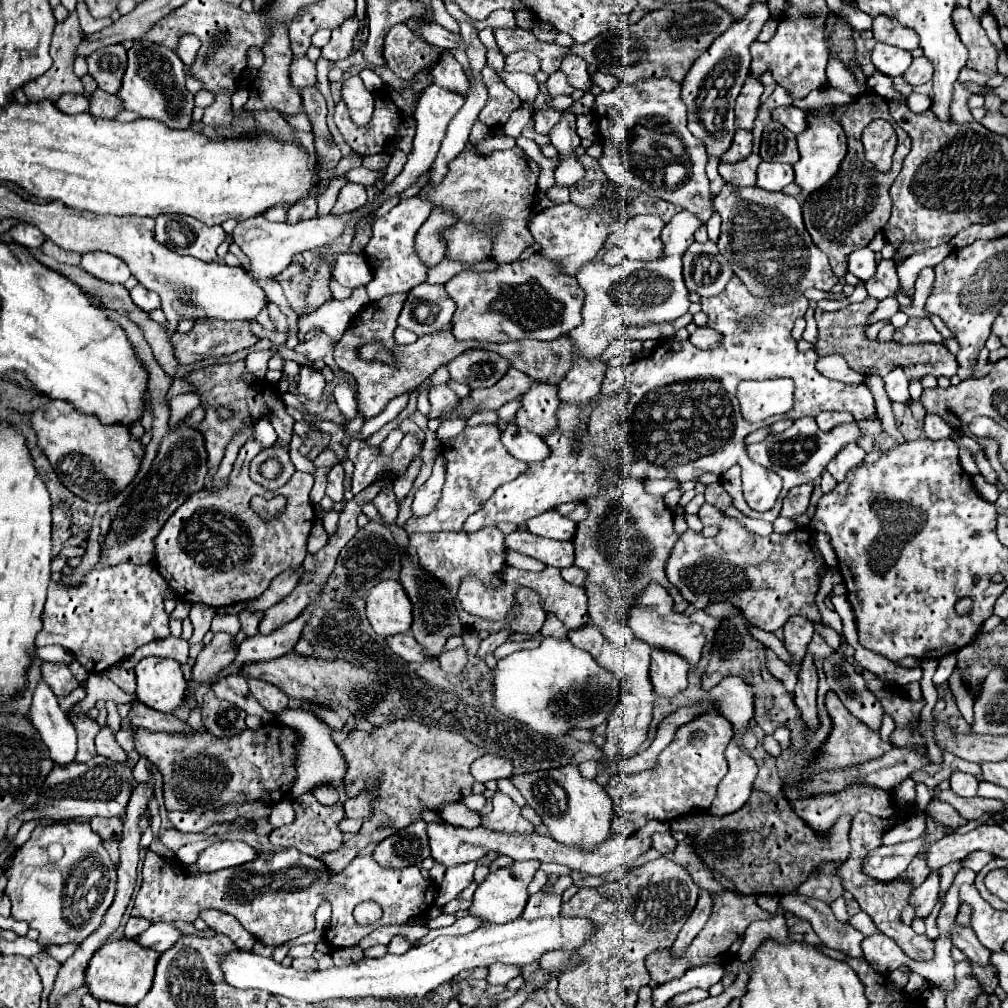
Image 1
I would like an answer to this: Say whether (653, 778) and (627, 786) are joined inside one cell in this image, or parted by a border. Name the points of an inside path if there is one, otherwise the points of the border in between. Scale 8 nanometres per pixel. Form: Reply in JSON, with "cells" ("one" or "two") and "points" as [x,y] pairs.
{"cells":"one","points":[[640,782]]}

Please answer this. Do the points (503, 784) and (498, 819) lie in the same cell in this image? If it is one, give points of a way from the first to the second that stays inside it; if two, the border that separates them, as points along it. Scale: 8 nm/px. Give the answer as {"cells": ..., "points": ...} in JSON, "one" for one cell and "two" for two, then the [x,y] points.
{"cells":"two","points":[[498,790],[502,793],[505,793],[506,795],[509,795],[514,800],[514,803],[516,803],[516,805],[519,805],[521,808]]}

